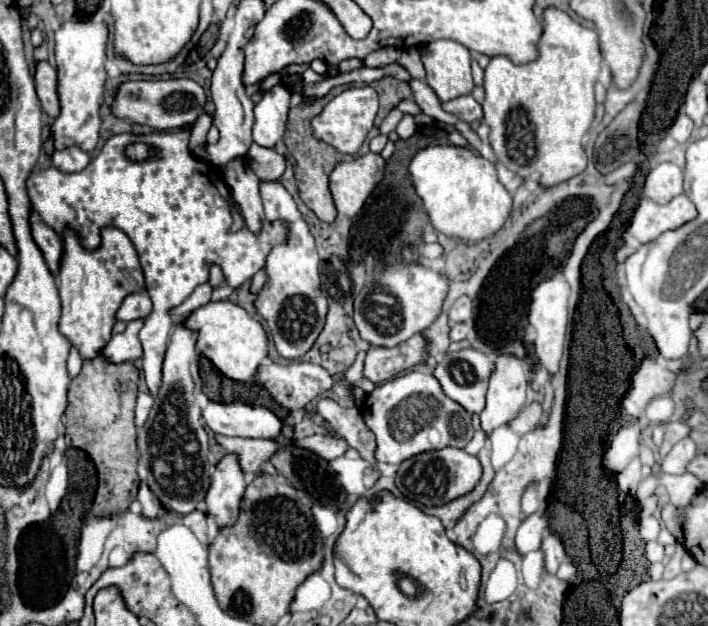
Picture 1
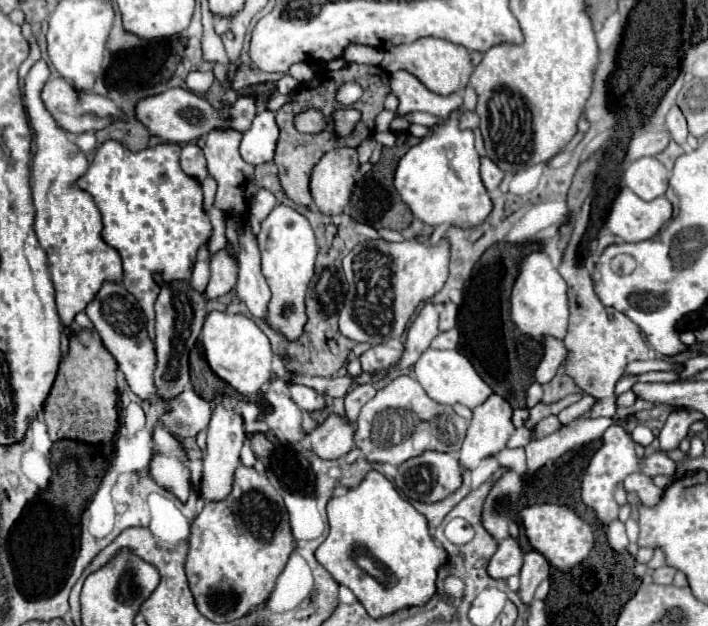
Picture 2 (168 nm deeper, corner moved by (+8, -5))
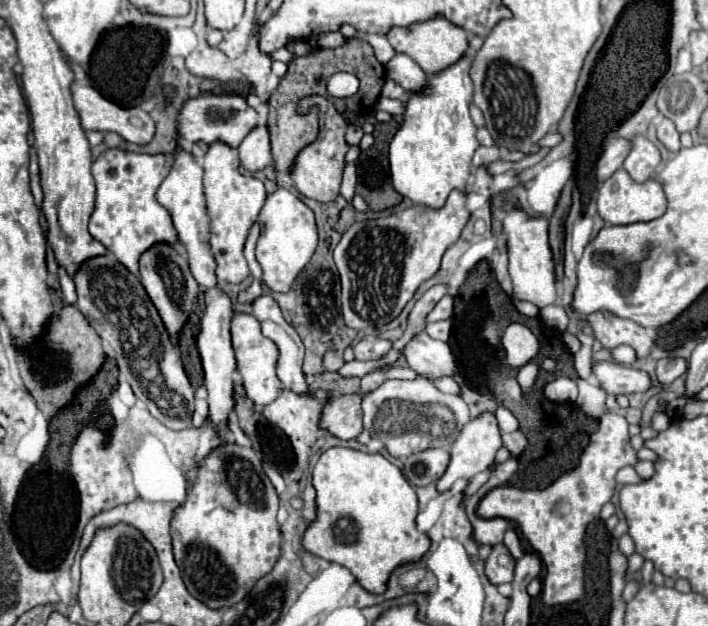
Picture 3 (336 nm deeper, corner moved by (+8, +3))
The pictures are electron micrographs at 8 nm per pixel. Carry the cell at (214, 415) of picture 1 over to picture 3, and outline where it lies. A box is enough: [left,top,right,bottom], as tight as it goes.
[72,254,194,430]

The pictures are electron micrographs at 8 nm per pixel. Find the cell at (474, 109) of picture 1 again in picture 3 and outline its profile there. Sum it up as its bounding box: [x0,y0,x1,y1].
[386,54,426,90]

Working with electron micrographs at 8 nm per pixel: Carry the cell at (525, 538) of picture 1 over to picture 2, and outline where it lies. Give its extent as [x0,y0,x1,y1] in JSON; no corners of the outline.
[488,536,522,578]

